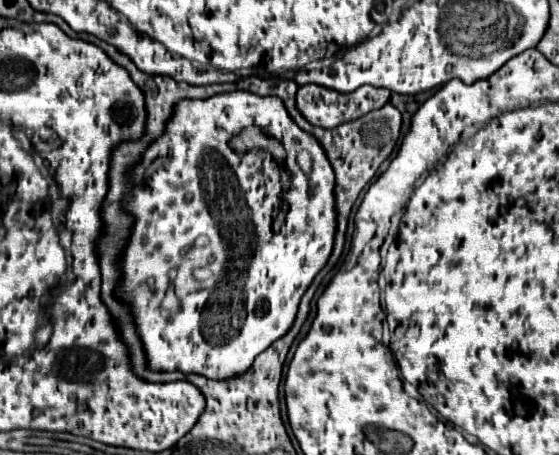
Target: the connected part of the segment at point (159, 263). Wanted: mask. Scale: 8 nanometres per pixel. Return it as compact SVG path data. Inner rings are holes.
M236 90L236 92L230 92L230 94L218 94L216 98L208 98L208 100L182 100L176 106L174 116L168 120L166 132L144 152L140 168L136 168L136 172L132 174L132 176L136 176L136 178L132 178L136 182L136 190L132 192L132 196L126 202L126 208L128 208L130 214L134 214L135 222L126 252L124 252L122 262L120 262L120 270L122 270L124 276L122 276L122 282L116 288L116 296L128 300L130 306L132 306L132 314L136 316L138 332L142 336L142 342L144 342L144 348L146 348L148 362L150 362L152 370L156 370L156 372L180 370L182 374L192 374L194 372L194 374L202 374L202 376L212 378L212 380L232 378L236 374L246 372L246 368L252 366L252 360L260 352L264 352L272 342L276 342L280 336L284 336L290 330L290 326L292 326L292 322L296 318L296 310L298 310L298 302L300 302L302 294L306 292L306 288L310 286L314 276L324 268L324 264L326 264L326 260L328 260L328 256L332 252L334 232L336 232L334 170L332 170L328 158L324 156L324 148L316 142L316 138L312 138L310 134L302 132L302 129L296 126L294 122L292 124L290 122L292 122L292 118L288 118L288 112L286 112L284 104L276 96L260 98L256 94L248 94L248 92ZM250 124L256 124L266 134L282 140L282 144L286 148L284 164L274 162L274 160L266 162L266 158L262 156L262 150L250 150L250 152L240 154L240 152L230 148L230 144L228 144L230 138L234 138L242 128L246 128ZM300 150L306 150L312 156L312 170L310 172L304 172L298 166L298 162L296 162L296 156L298 156ZM204 182L214 182L214 188L204 188ZM282 202L286 202L288 208L286 208L286 216L284 216L282 228L276 232L274 230L274 218L280 214Z

